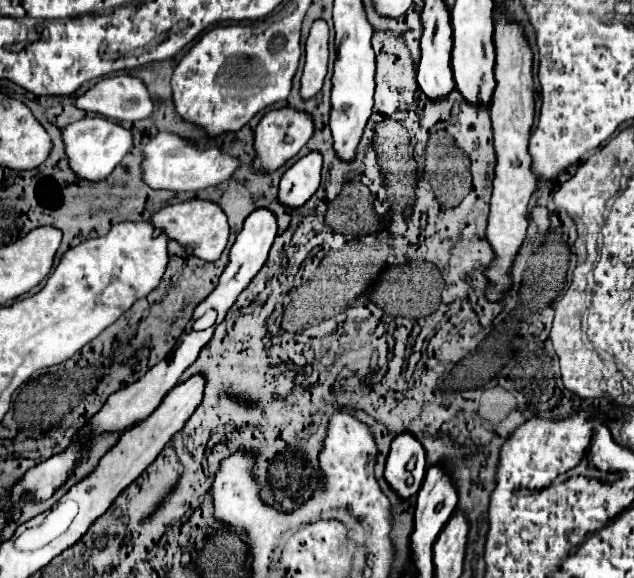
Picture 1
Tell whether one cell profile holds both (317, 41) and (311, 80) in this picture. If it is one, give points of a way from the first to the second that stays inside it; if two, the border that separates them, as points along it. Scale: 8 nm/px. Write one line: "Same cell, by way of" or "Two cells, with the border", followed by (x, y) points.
Same cell, by way of (315, 61)

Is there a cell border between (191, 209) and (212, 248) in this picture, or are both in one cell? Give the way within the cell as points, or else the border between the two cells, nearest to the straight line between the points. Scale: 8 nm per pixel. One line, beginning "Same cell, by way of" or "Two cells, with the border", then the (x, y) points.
Same cell, by way of (202, 229)

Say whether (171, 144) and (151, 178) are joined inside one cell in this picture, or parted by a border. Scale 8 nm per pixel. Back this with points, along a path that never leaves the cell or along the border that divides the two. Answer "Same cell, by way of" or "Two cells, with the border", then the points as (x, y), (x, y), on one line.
Same cell, by way of (159, 159)

